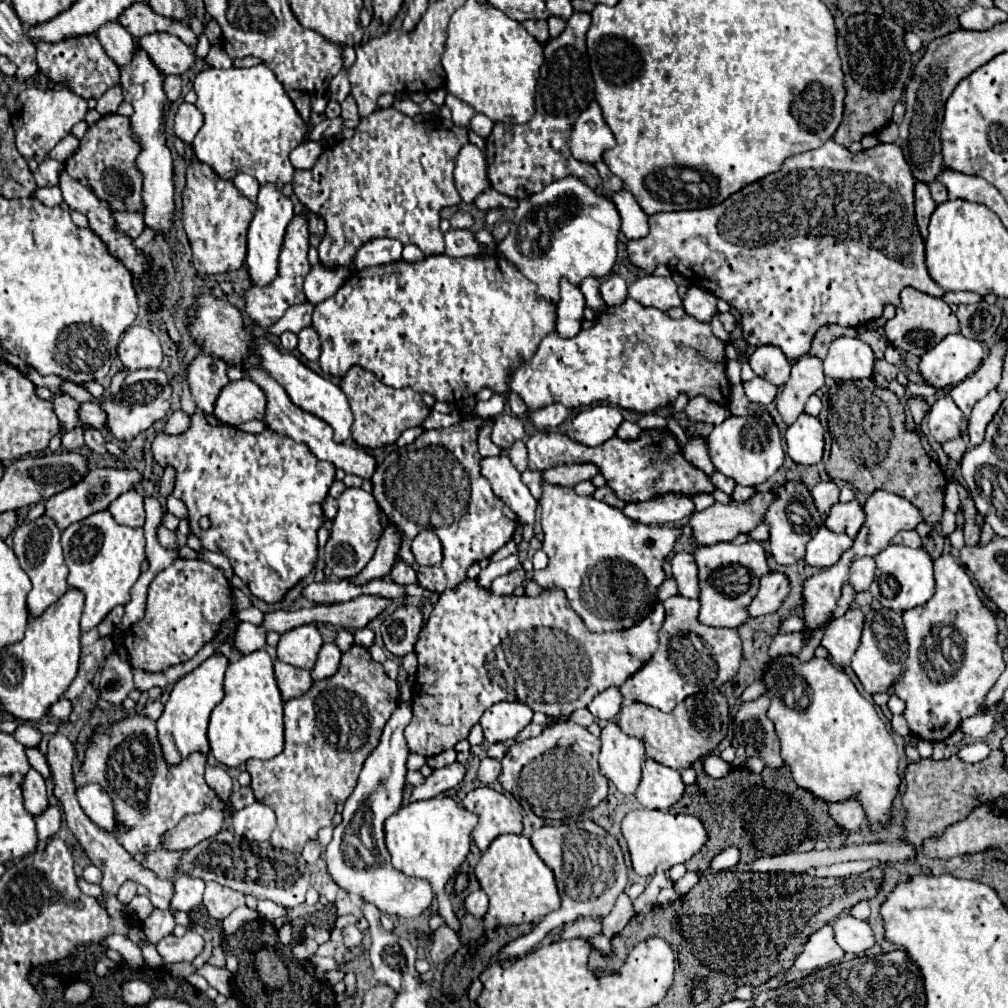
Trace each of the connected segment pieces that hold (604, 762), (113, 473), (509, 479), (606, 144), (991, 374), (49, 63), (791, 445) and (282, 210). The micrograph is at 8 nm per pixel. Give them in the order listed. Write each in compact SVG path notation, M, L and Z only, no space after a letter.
M607 722L601 730L601 774L623 794L633 794L641 780L641 762L645 760L643 742L627 736L617 722Z
M95 468L91 470L79 484L71 486L69 490L63 490L55 496L51 496L45 502L45 516L51 516L55 520L55 524L65 530L69 524L85 520L87 516L99 512L99 510L107 510L107 506L123 492L131 490L137 482L141 482L141 474L135 470L113 470L113 468Z
M493 456L481 458L481 474L489 480L493 492L519 516L525 524L523 540L529 542L533 538L533 522L537 500L531 496L529 488L521 482L521 474L511 464L509 456Z
M591 102L589 108L577 118L569 146L573 158L587 164L601 162L601 154L615 146L613 132L603 120L597 102Z
M1005 336L989 348L989 354L983 360L983 364L971 376L967 376L967 380L959 382L953 388L951 398L957 402L957 406L963 410L963 416L965 416L963 428L967 426L967 418L969 418L975 402L979 402L989 390L997 388L997 384L1001 382L1003 356L1005 356Z
M87 34L79 38L67 38L59 44L35 44L37 48L37 64L41 74L45 74L55 84L67 84L69 90L73 90L81 98L101 98L107 88L119 82L119 68L115 62L103 52L103 46L99 44L97 36Z
M801 412L785 432L787 454L797 464L817 464L823 456L823 426L819 418Z
M265 184L259 190L259 198L257 198L257 212L255 218L249 224L249 232L247 232L247 270L249 270L249 278L255 286L267 286L271 284L271 280L275 280L277 276L277 268L279 268L279 250L283 244L283 236L285 236L285 228L293 218L293 204L287 196L281 194L281 190L273 184Z

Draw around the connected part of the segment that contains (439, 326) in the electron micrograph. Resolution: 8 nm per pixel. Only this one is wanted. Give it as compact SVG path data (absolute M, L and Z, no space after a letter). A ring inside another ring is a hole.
M433 254L433 256L425 256L423 260L413 262L413 264L399 260L399 262L371 266L371 268L353 272L331 298L327 298L315 306L313 328L317 330L317 334L321 338L321 370L327 376L343 378L351 366L361 366L365 370L371 370L383 384L387 384L391 388L411 386L413 390L417 390L421 394L429 392L437 400L445 400L445 402L459 402L467 396L475 396L481 388L489 388L495 394L507 398L511 374L517 368L521 368L537 352L537 346L543 340L543 336L547 336L549 332L555 330L555 304L549 304L549 302L537 298L535 284L531 284L523 274L519 274L517 268L499 254L491 254L491 256L483 256L483 258L451 258L447 254Z

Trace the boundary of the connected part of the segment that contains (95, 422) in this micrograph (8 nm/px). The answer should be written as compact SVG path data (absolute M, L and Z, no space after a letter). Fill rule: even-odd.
M99 402L81 404L81 420L91 424L93 428L99 428L99 430L107 424L107 416L103 416L103 410L99 408Z

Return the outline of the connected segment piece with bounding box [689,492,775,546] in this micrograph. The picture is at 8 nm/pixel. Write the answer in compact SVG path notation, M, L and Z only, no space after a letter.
M757 492L749 502L733 502L729 506L715 502L703 512L693 512L689 518L689 526L693 530L693 546L707 546L707 544L717 544L717 542L731 542L739 532L751 532L759 522L765 520L765 512L769 504L773 502L771 492Z

